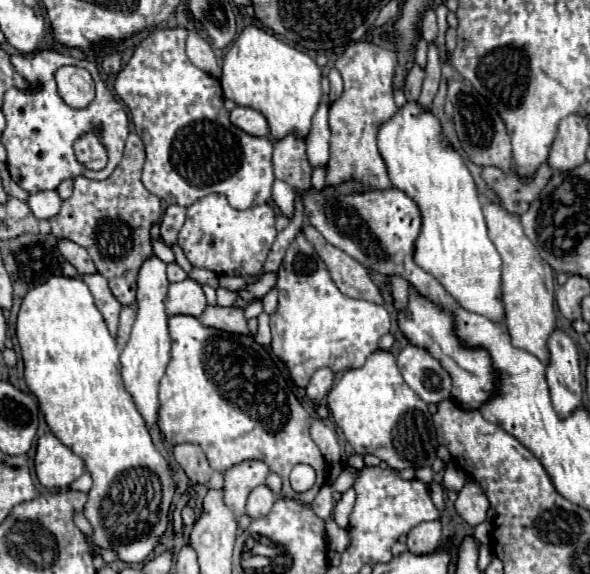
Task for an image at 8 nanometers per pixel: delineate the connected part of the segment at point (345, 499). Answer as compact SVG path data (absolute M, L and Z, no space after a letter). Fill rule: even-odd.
M350 487L350 489L342 495L342 499L336 503L336 507L334 507L334 521L336 521L342 529L348 527L348 517L350 517L350 513L352 513L354 499L356 499L356 493L354 493L354 487Z

